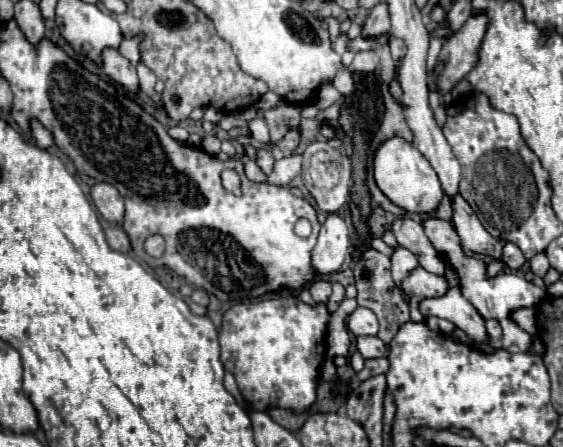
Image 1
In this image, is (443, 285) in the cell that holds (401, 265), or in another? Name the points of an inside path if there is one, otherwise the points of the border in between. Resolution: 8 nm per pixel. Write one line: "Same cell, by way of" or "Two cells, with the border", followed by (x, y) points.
Two cells, with the border (409, 303), (410, 297), (404, 291), (402, 283), (419, 266)

